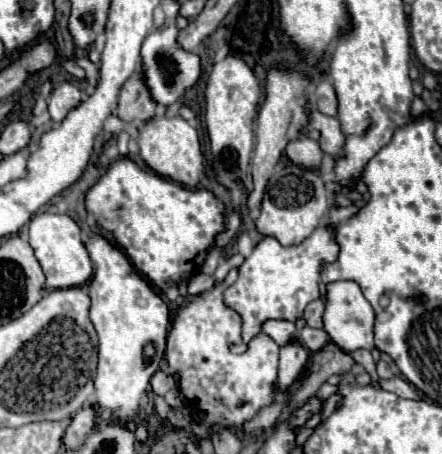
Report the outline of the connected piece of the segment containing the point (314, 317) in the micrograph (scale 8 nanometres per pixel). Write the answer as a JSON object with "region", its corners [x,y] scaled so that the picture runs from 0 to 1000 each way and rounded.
{"region":[[[715,659],[706,667],[692,672],[692,685],[688,685],[688,703],[701,720],[724,720],[729,725],[729,689],[733,689],[733,663],[729,659]]]}

